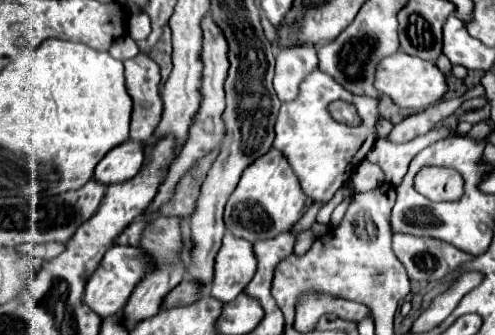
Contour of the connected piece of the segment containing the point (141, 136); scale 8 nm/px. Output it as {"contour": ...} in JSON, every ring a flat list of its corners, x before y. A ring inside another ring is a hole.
{"contour":[[143,53,123,61,125,83,134,99,134,115,130,121,130,139,146,143,160,123,162,99,158,93,160,67]]}

